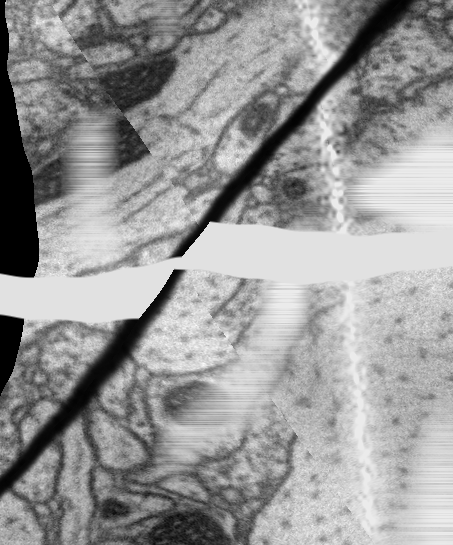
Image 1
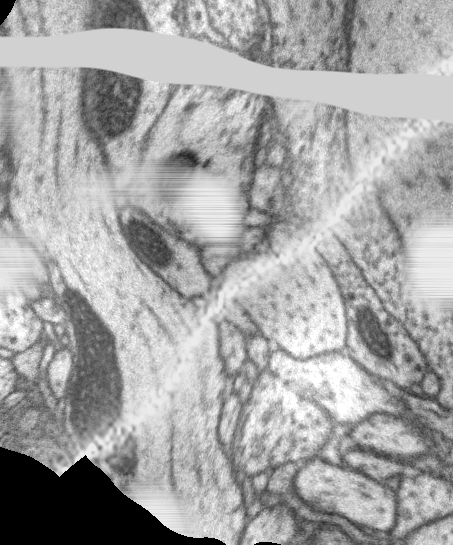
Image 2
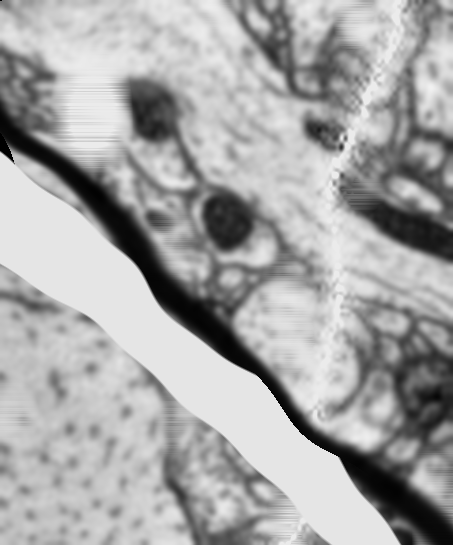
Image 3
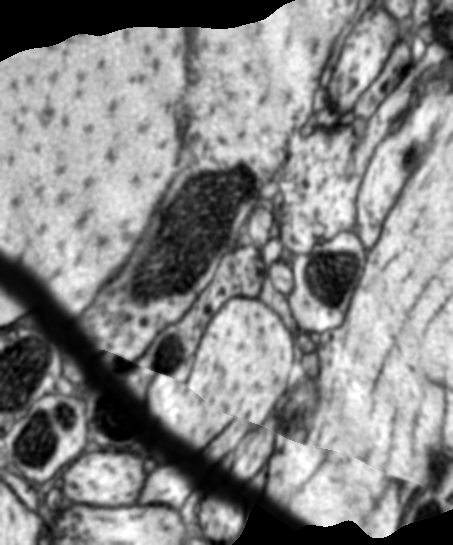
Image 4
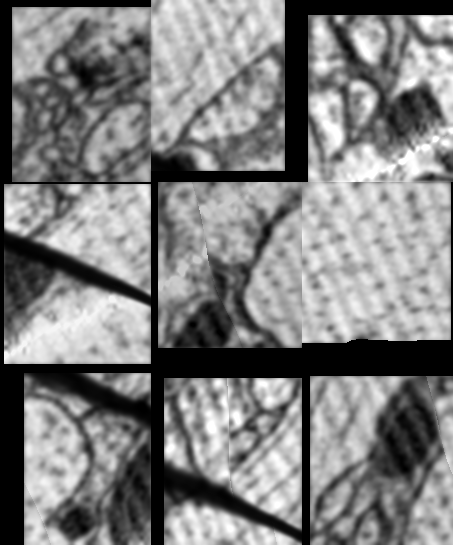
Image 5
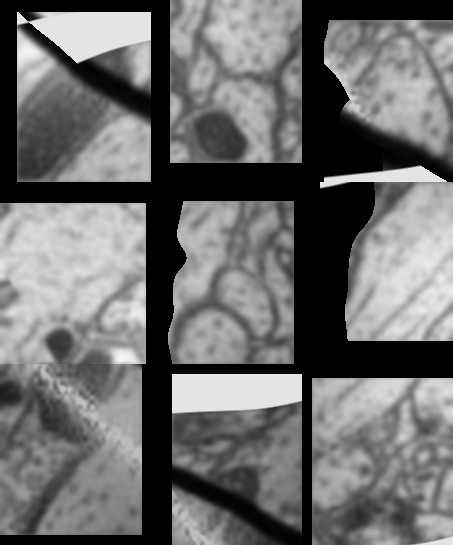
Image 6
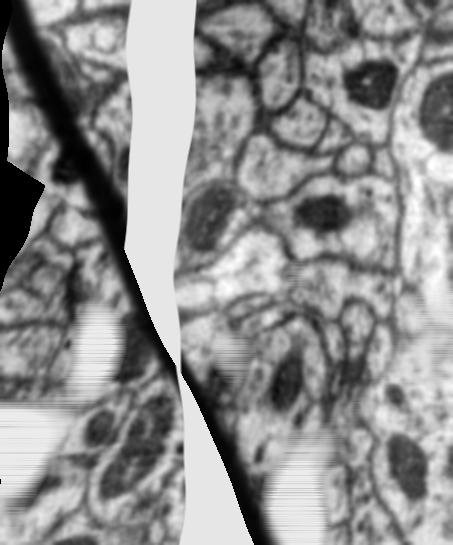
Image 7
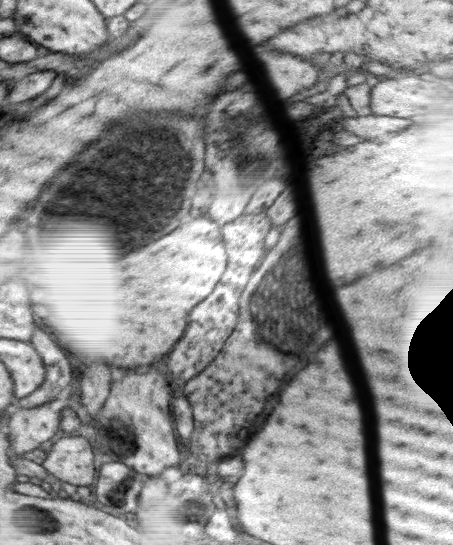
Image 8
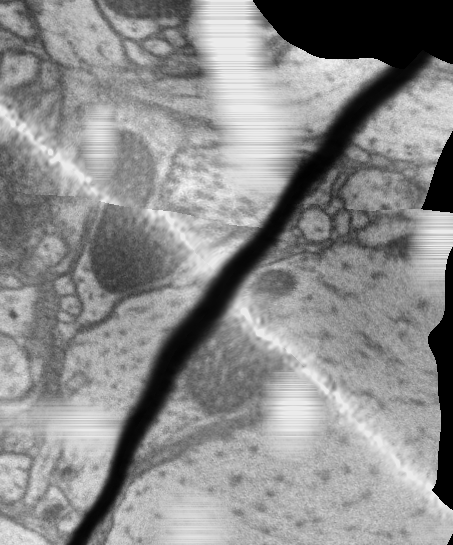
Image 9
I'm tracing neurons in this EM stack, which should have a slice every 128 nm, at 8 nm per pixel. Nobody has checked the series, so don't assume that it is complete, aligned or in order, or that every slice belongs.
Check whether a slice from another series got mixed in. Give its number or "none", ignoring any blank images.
7

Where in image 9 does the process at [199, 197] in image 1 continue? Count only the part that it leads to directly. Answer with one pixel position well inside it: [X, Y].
[113, 374]

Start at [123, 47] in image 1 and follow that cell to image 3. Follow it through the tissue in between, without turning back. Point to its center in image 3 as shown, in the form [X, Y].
[413, 194]

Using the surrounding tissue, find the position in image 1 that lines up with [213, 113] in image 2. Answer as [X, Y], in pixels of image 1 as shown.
[341, 89]

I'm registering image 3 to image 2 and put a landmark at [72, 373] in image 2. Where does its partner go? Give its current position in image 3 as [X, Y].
[392, 199]

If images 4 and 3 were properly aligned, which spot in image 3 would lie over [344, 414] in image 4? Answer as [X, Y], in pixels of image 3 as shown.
[363, 277]

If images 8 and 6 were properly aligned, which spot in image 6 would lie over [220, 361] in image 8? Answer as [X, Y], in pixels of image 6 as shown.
[19, 447]

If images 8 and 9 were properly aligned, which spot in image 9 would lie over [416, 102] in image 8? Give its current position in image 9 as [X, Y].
[383, 201]

